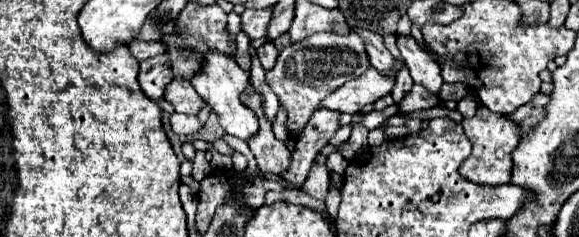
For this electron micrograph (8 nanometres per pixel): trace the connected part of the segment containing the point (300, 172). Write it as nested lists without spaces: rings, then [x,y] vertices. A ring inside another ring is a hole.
[[[317,109],[311,115],[311,121],[307,121],[307,129],[303,129],[303,137],[295,141],[295,153],[291,153],[291,165],[287,173],[281,175],[291,187],[301,187],[317,153],[321,151],[323,145],[335,135],[339,129],[339,115],[337,111],[331,109]]]

